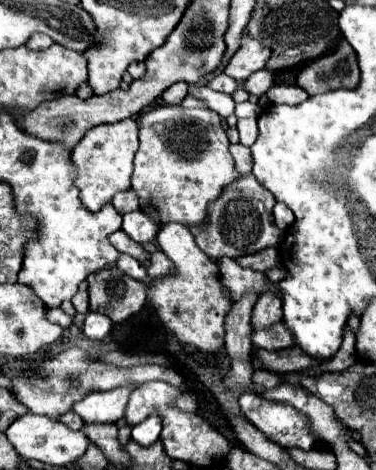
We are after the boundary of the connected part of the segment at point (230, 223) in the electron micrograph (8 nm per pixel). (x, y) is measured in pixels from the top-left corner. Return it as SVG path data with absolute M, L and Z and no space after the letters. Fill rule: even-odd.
M253 175L239 177L231 183L229 189L223 189L219 199L209 207L207 221L203 221L203 225L199 227L191 227L191 233L197 245L215 261L223 257L235 259L241 255L259 253L269 247L277 247L283 231L273 221L273 205L275 199L271 197L271 193L267 193L267 189L263 189L263 185L259 185L259 181L255 181Z

